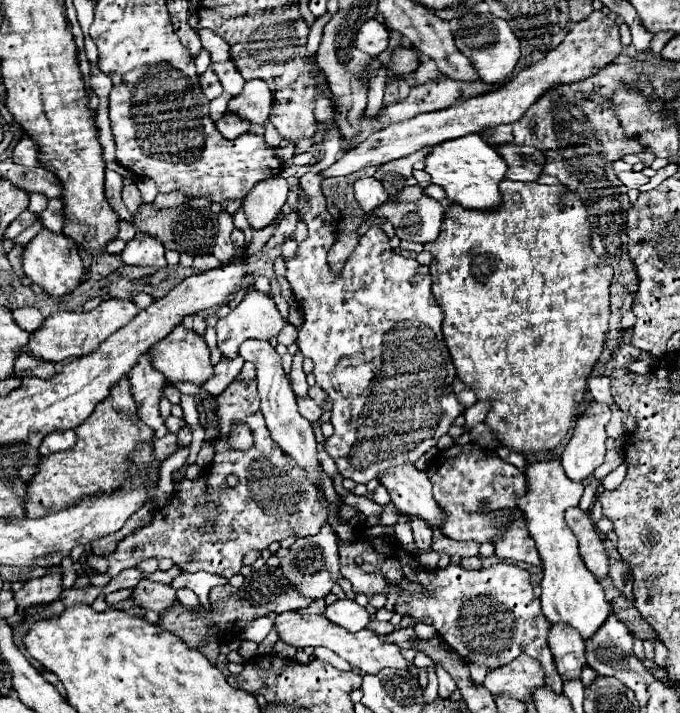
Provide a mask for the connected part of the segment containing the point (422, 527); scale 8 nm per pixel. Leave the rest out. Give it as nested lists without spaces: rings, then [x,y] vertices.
[[[411,518],[411,528],[413,528],[413,536],[415,536],[415,544],[419,552],[427,552],[431,548],[431,534],[433,530],[427,528],[427,522],[419,522],[417,518]]]

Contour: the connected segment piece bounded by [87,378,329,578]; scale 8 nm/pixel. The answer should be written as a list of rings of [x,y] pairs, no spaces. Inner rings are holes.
[[[233,380],[219,396],[215,396],[217,402],[217,428],[221,432],[221,436],[227,438],[229,434],[229,426],[237,420],[243,420],[249,424],[249,428],[253,430],[255,436],[255,446],[249,452],[235,452],[227,446],[221,446],[219,442],[213,442],[215,446],[215,456],[213,462],[209,466],[207,476],[203,478],[203,474],[199,474],[197,478],[189,480],[187,476],[179,478],[175,482],[175,492],[173,496],[167,500],[165,506],[161,506],[161,512],[157,510],[155,518],[131,532],[127,538],[123,538],[115,552],[109,556],[97,556],[97,554],[89,554],[87,562],[89,566],[97,572],[97,574],[107,574],[109,578],[115,578],[119,572],[137,566],[141,560],[145,558],[171,558],[177,566],[181,566],[185,572],[211,572],[211,574],[219,574],[225,578],[231,578],[235,574],[239,574],[241,570],[241,560],[247,552],[251,550],[265,550],[269,544],[273,542],[281,542],[283,538],[297,534],[297,536],[309,536],[309,534],[317,534],[319,528],[323,526],[323,522],[327,520],[327,510],[329,504],[319,504],[319,498],[315,494],[315,486],[311,486],[311,482],[307,482],[305,476],[295,474],[295,460],[287,454],[283,454],[283,450],[273,442],[273,438],[269,436],[269,430],[265,426],[265,418],[261,414],[259,408],[259,396],[257,396],[257,380]],[[227,474],[237,474],[239,484],[235,488],[227,488],[225,486],[225,476]]]

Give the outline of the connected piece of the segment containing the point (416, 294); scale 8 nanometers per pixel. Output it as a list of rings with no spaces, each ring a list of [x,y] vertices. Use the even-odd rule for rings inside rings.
[[[325,94],[317,96],[315,118],[319,124],[325,124],[325,134],[321,140],[323,156],[301,178],[301,188],[305,192],[305,198],[299,198],[299,212],[301,212],[301,220],[309,228],[309,236],[303,244],[299,244],[297,256],[287,262],[287,280],[291,284],[295,298],[303,308],[303,326],[299,330],[299,340],[297,340],[299,350],[303,356],[315,362],[313,374],[316,383],[329,394],[333,404],[331,424],[335,432],[331,438],[327,438],[325,450],[335,460],[341,476],[351,478],[355,482],[369,482],[373,478],[379,478],[381,472],[393,466],[415,464],[449,430],[453,420],[463,412],[463,406],[457,402],[451,390],[451,382],[455,378],[453,362],[441,334],[443,312],[437,306],[433,294],[429,294],[431,288],[429,268],[421,266],[413,258],[403,258],[401,254],[393,252],[393,248],[389,246],[389,236],[381,230],[381,226],[371,226],[367,234],[361,236],[359,244],[345,260],[343,270],[339,274],[335,274],[327,264],[327,254],[335,242],[335,232],[331,226],[331,214],[327,214],[325,198],[321,194],[319,172],[335,162],[337,152],[341,150],[341,136],[339,130],[333,126],[333,106]],[[356,358],[365,360],[373,368],[375,378],[371,380],[369,388],[363,394],[343,396],[339,386],[336,386],[335,366],[341,364],[343,360],[356,360]],[[382,366],[387,370],[393,370],[395,374],[389,376],[385,370],[382,370]],[[327,377],[330,378],[328,387],[334,390],[326,390]]]

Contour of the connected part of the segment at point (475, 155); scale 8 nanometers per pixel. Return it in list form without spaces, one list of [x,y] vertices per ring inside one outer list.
[[[477,133],[469,134],[451,142],[435,146],[425,160],[425,172],[433,178],[431,182],[447,192],[451,202],[471,210],[497,210],[503,202],[499,184],[507,178],[507,164],[493,146],[481,140]]]

